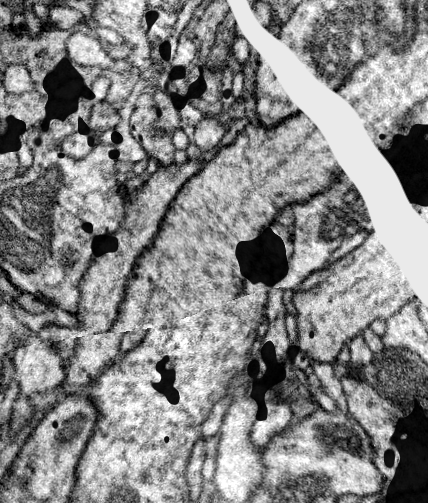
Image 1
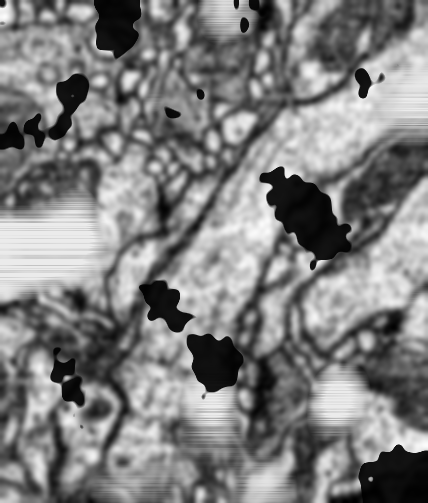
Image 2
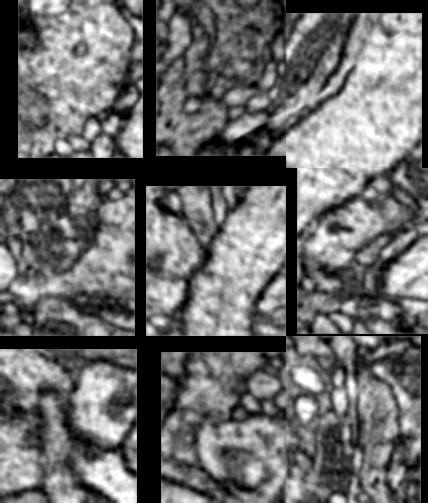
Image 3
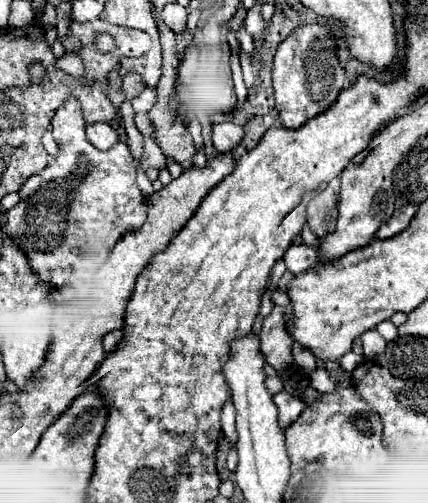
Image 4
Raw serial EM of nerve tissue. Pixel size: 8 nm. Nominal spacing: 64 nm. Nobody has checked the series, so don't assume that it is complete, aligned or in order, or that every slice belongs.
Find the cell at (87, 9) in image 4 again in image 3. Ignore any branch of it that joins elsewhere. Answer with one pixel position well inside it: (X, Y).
(46, 0)

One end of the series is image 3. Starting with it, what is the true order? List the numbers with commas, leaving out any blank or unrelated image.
3, 2, 1, 4

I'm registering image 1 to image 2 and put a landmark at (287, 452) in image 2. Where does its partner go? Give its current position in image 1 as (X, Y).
(304, 447)

